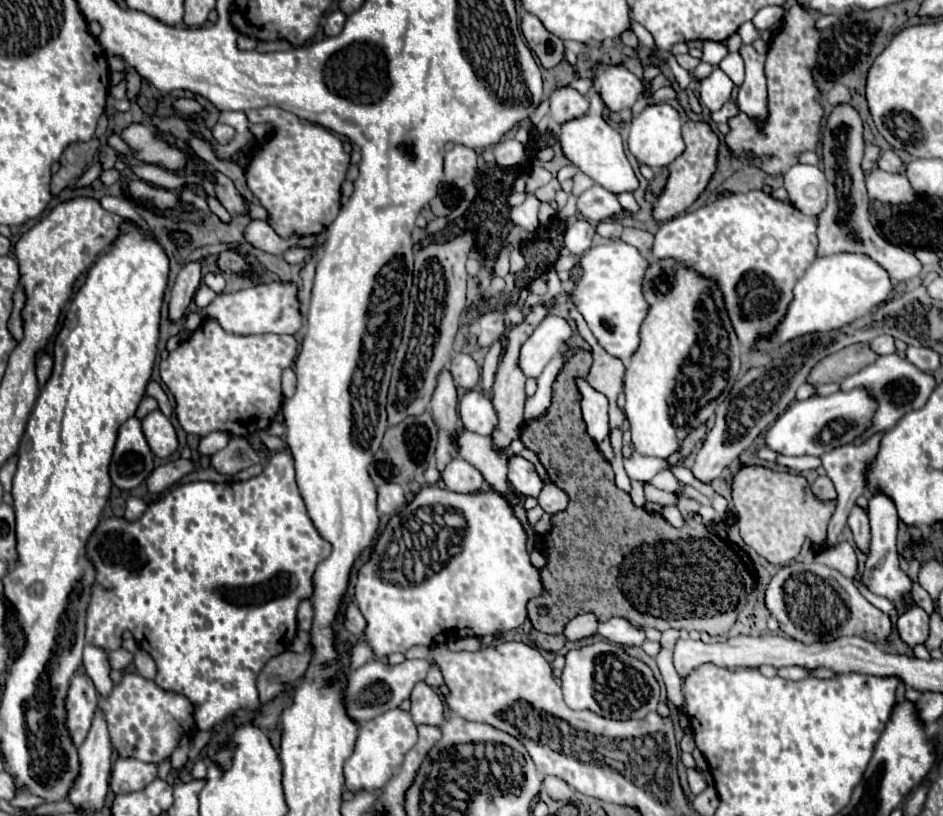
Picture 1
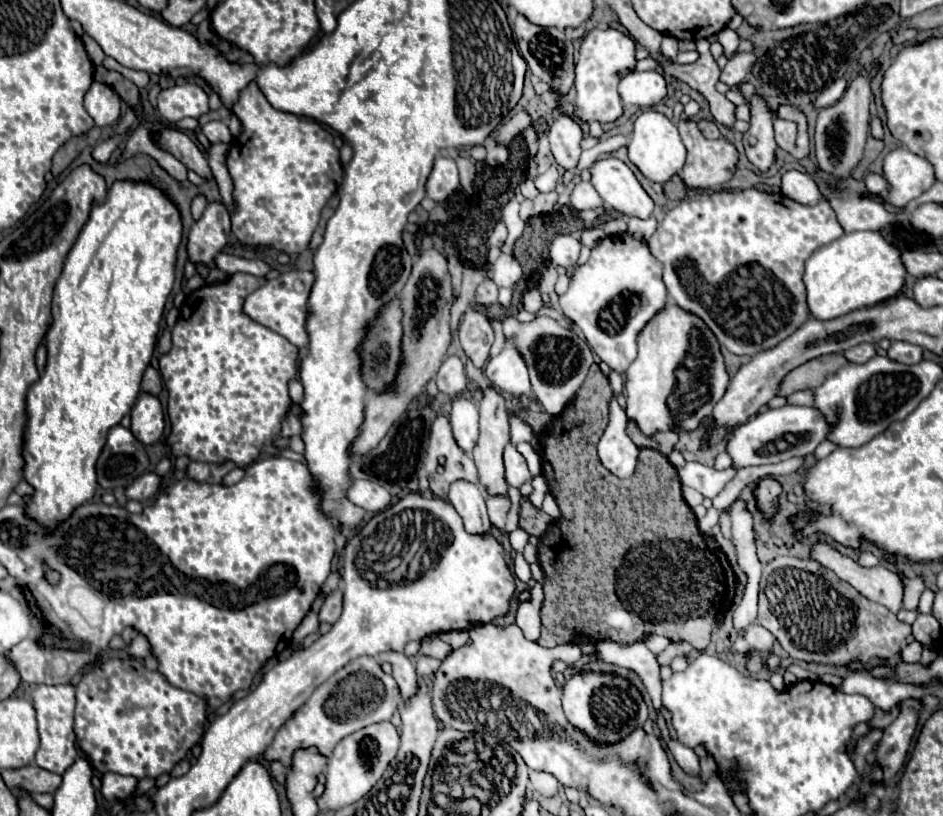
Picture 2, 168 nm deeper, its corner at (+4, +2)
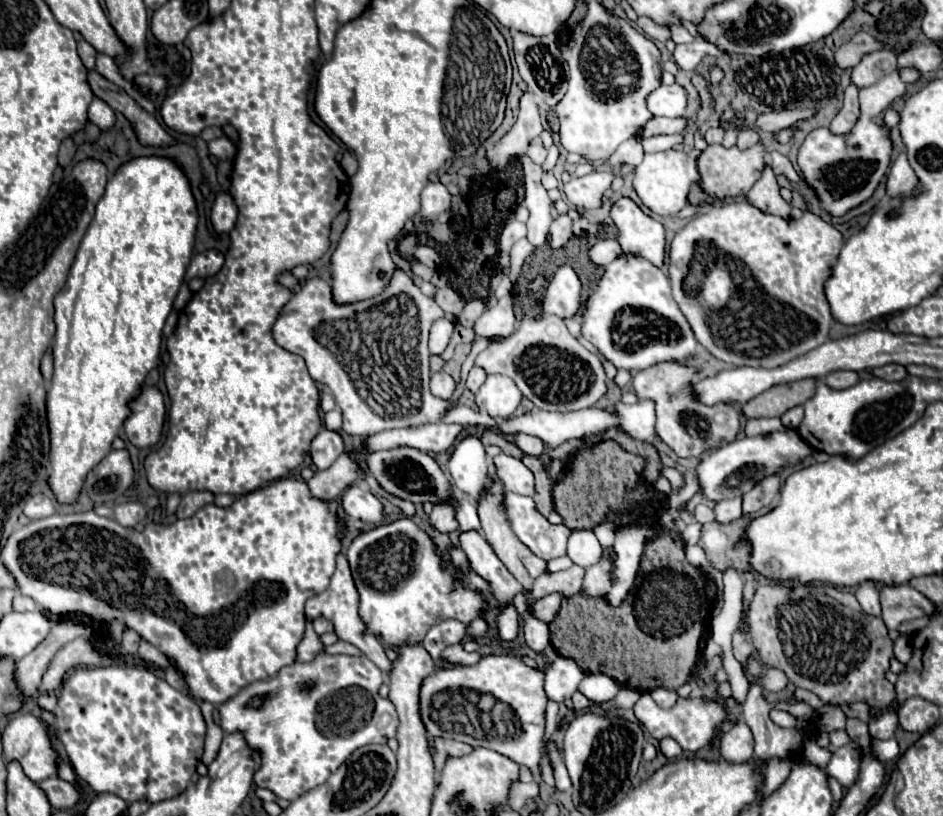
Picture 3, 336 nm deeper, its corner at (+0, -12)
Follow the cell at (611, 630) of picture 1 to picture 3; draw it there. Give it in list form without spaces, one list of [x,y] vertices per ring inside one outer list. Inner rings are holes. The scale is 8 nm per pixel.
[[[661,738],[659,740],[659,750],[665,758],[679,758],[683,756],[683,748],[673,740],[673,738]]]

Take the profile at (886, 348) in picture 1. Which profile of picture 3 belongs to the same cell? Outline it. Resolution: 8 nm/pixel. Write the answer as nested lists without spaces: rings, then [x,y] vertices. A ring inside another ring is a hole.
[[[837,370],[837,372],[831,372],[825,378],[825,382],[831,388],[849,388],[849,386],[855,386],[859,382],[859,372],[855,372],[855,370]]]

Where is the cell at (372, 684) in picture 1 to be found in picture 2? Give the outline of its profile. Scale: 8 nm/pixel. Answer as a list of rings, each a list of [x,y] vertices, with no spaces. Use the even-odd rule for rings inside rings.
[[[359,656],[337,670],[321,686],[315,688],[311,698],[277,730],[275,740],[265,750],[267,762],[281,762],[287,770],[293,766],[293,752],[315,748],[321,756],[329,758],[333,748],[349,734],[377,722],[391,720],[399,708],[401,694],[393,676],[385,674],[373,656]]]

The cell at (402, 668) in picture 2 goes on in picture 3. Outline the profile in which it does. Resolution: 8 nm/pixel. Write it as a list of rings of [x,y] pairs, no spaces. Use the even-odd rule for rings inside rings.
[[[343,554],[337,556],[337,568],[331,576],[331,582],[327,586],[325,592],[313,596],[307,600],[305,604],[305,614],[307,614],[307,620],[315,620],[315,618],[327,618],[335,624],[335,630],[337,630],[337,636],[339,640],[345,640],[345,642],[351,642],[353,646],[357,646],[375,666],[379,666],[379,670],[389,676],[391,674],[391,660],[387,658],[381,642],[375,638],[375,636],[369,636],[369,634],[363,634],[365,630],[365,624],[361,622],[359,614],[357,614],[357,606],[359,606],[359,594],[357,594],[357,588],[353,584],[353,578],[351,578],[351,570],[349,570],[349,564],[347,564],[347,558]]]

